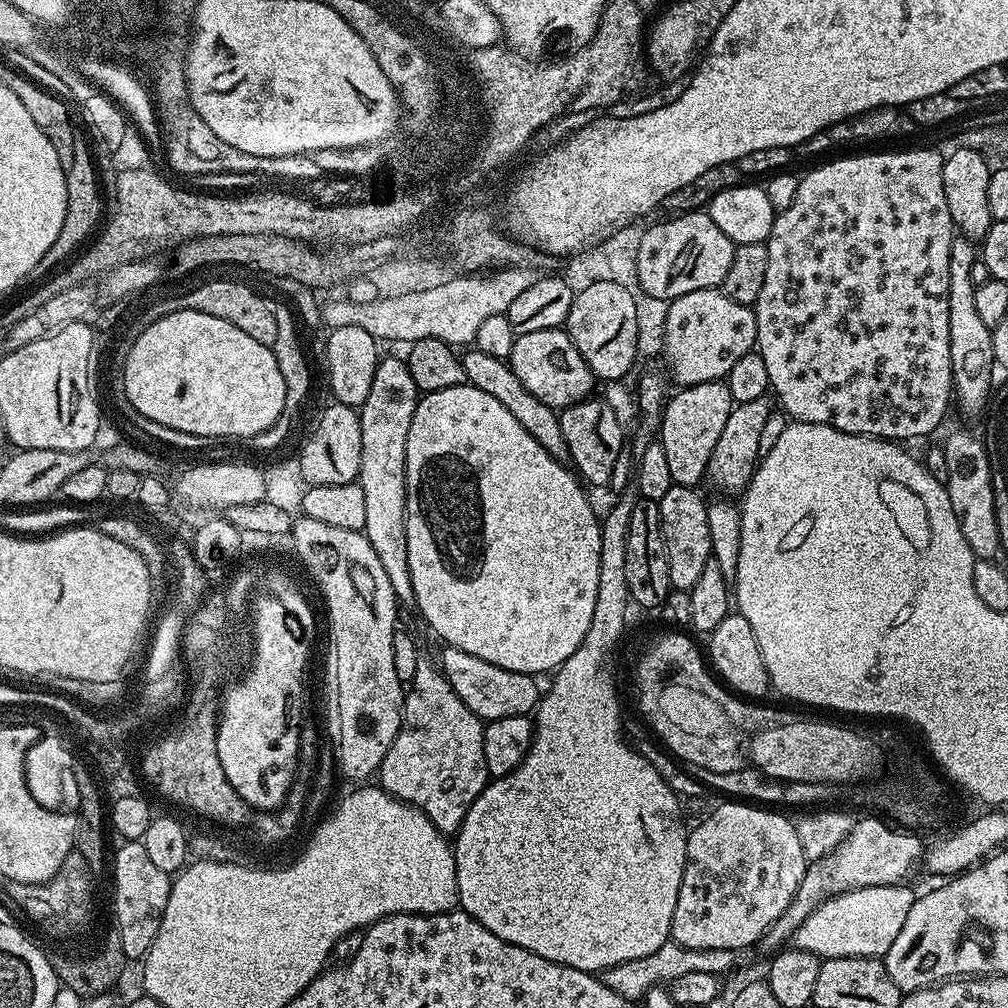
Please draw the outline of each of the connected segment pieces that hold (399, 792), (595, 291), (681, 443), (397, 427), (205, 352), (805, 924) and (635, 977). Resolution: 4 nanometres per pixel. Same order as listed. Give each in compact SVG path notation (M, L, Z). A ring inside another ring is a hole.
M421 650L418 670L406 688L400 729L378 769L379 787L426 814L439 832L459 832L474 798L490 782L486 754L482 754L484 726L485 721L454 694L437 661Z
M594 282L577 291L566 321L568 337L590 366L597 381L620 380L638 360L638 325L634 298L614 282Z
M724 380L690 384L676 391L669 395L664 413L660 415L658 443L666 450L673 484L696 488L699 480L705 479L710 454L714 454L714 446L718 446L718 438L726 426L726 418L730 418L734 401Z
M388 356L377 363L374 382L370 382L370 394L366 394L366 402L358 408L362 426L362 462L358 482L366 501L366 526L363 534L370 546L374 546L374 554L378 554L382 571L386 573L386 578L390 578L390 586L394 586L394 594L401 605L411 605L414 601L410 558L406 555L406 438L410 434L410 422L414 418L417 399L418 389L414 378L410 378L407 363L401 357L399 360L396 356Z
M178 310L176 313L166 314L158 318L146 330L136 335L136 340L128 349L128 356L123 362L123 378L125 380L125 396L133 404L134 410L154 422L162 423L171 430L184 431L188 435L207 436L241 436L247 438L266 430L266 426L274 426L284 409L286 402L286 382L282 382L282 370L278 370L276 356L271 352L269 345L250 338L250 334L238 330L238 326L230 326L230 322L222 322L222 318L214 318L214 314L202 314L198 310Z
M870 886L840 892L821 902L798 926L794 933L795 947L812 952L824 960L847 956L882 958L894 946L894 938L902 931L914 892L908 886Z
M669 942L658 946L654 954L646 954L646 958L634 958L630 962L622 962L618 966L605 968L602 979L614 994L622 994L622 998L627 1000L643 1001L647 992L656 985L663 985L678 978L683 978L685 974L714 974L723 977L724 972L728 972L740 960L741 953L737 950L694 950L675 942Z

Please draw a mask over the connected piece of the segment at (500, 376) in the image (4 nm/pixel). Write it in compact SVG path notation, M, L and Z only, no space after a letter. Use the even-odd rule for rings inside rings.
M475 350L468 351L462 356L465 381L473 384L478 390L486 390L486 394L492 395L493 398L498 398L498 402L502 402L502 406L506 406L506 410L510 410L510 414L514 414L518 422L522 422L526 434L530 434L530 438L534 438L538 446L542 446L554 459L561 462L567 461L568 447L566 438L562 438L562 426L557 409L546 406L542 398L534 398L534 394L530 394L530 390L526 390L522 382L518 382L518 374L514 374L507 360L490 358L490 354L482 354Z

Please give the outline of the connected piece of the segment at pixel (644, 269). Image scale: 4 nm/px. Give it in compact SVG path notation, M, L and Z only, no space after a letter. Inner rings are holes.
M707 211L688 212L685 216L676 216L673 220L664 220L661 224L648 226L638 247L637 270L638 282L642 290L654 298L671 302L682 294L690 294L703 288L720 288L726 278L726 270L730 270L730 262L734 262L736 245L708 217Z

